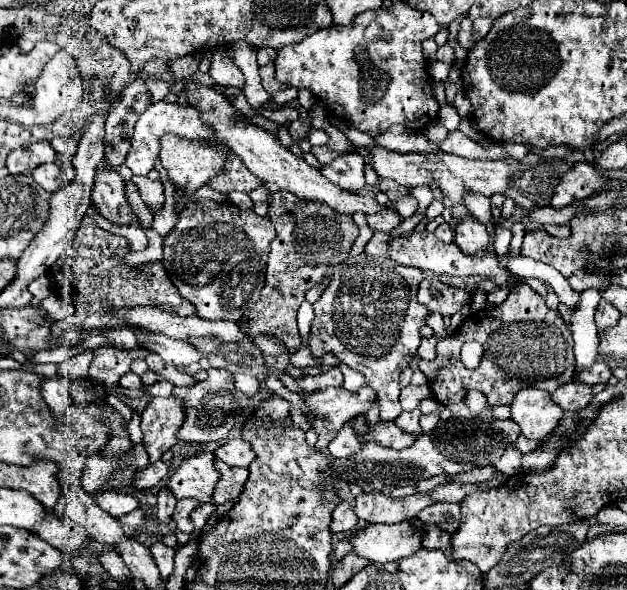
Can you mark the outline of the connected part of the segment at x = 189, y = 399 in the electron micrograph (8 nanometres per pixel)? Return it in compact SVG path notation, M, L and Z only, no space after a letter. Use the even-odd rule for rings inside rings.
M211 368L207 380L197 382L191 388L175 388L173 394L181 396L185 400L187 418L185 418L183 428L177 432L177 438L187 440L189 444L207 444L207 442L225 440L227 434L241 420L245 420L251 414L251 410L255 408L251 398L247 398L241 390L235 388L233 374L229 370L225 370L225 368L221 368L221 370Z

